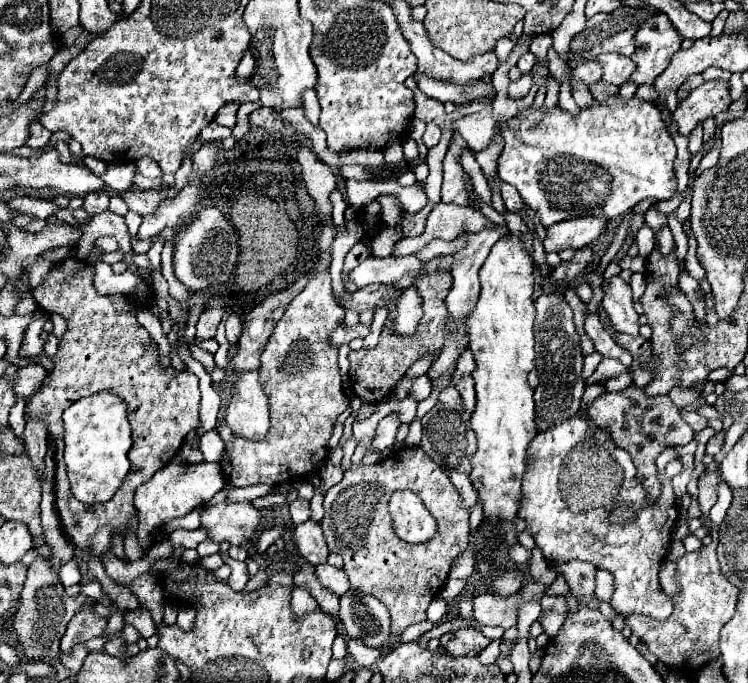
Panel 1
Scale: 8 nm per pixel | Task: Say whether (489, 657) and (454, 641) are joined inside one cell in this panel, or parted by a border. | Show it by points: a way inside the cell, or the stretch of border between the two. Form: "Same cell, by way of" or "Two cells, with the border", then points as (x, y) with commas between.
Two cells, with the border (479, 656), (479, 654), (486, 647), (488, 647), (488, 645), (490, 645), (492, 638)

